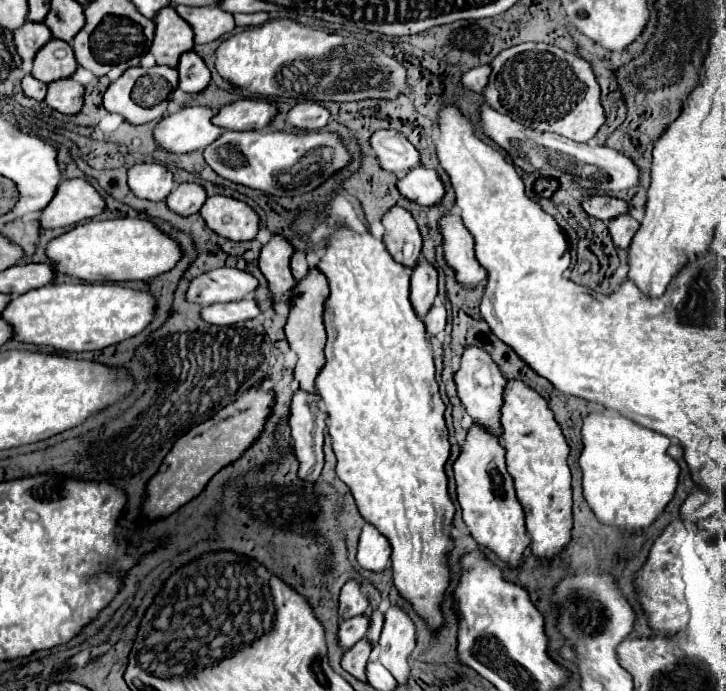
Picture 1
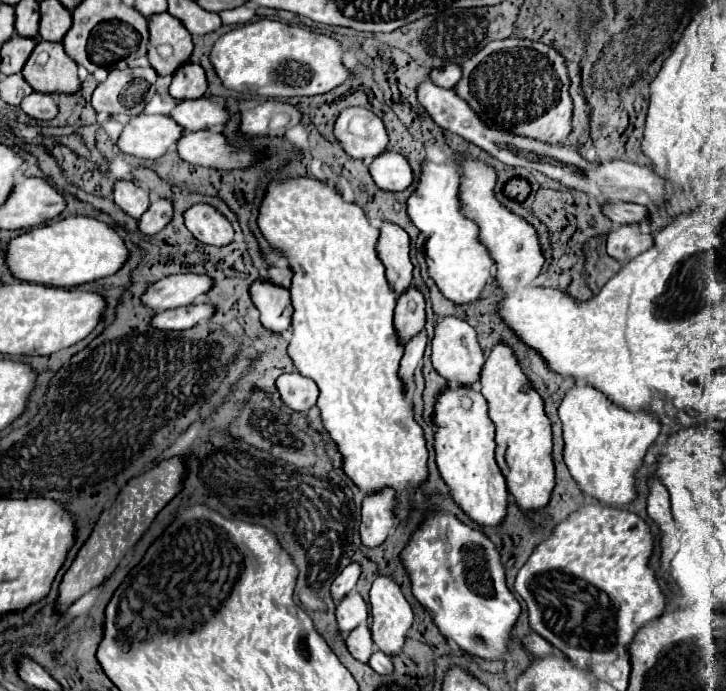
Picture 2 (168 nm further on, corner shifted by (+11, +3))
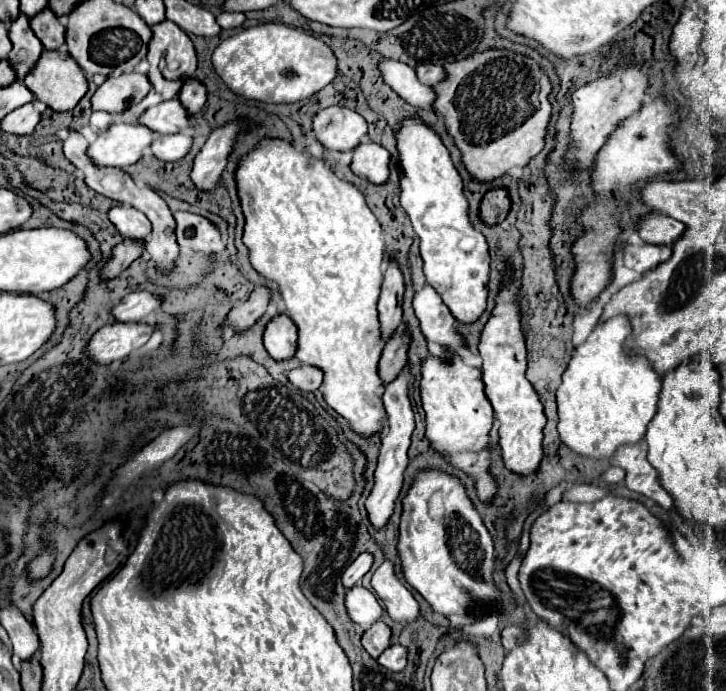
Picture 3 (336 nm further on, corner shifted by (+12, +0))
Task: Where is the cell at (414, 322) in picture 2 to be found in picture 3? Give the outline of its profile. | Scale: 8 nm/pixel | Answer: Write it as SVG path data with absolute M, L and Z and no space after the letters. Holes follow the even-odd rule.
M398 333L396 337L392 337L392 341L388 341L384 345L382 357L378 363L378 375L384 385L394 381L400 375L400 371L404 369L408 343L410 343L410 337L406 333Z

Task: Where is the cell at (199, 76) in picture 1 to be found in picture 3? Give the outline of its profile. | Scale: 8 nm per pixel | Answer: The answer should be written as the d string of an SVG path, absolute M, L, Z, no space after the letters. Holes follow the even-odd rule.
M190 79L190 81L184 83L178 99L184 105L184 109L194 117L194 115L198 115L204 109L204 103L206 103L206 87L200 81Z

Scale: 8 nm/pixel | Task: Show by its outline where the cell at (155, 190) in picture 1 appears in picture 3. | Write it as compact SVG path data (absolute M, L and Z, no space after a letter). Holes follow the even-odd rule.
M120 205L120 207L110 209L108 219L114 223L114 227L124 239L146 243L150 237L152 227L150 227L148 217L130 205Z

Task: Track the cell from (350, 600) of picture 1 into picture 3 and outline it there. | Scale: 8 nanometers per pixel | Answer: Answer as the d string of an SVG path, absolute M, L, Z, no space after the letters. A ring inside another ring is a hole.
M362 553L362 555L358 555L358 559L346 569L346 573L344 573L344 577L342 577L344 587L346 587L346 589L354 587L354 585L356 585L356 583L370 571L372 563L374 563L372 553Z

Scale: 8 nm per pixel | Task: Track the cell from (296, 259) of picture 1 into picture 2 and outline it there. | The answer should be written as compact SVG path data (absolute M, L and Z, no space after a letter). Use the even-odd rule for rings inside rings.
M271 266L269 272L267 272L267 280L279 284L279 286L285 286L289 288L291 286L291 278L293 278L293 270L287 266L287 268L277 268L277 266Z

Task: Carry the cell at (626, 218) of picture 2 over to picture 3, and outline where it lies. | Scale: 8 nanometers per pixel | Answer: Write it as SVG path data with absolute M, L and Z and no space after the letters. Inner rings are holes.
M652 213L638 223L640 237L652 245L672 245L674 241L680 239L684 229L686 229L684 223L658 213Z

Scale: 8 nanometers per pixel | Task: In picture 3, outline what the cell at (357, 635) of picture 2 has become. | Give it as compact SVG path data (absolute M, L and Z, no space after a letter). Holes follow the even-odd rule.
M376 621L370 629L366 629L366 633L362 637L362 645L372 657L378 659L380 653L390 645L390 635L392 635L390 627L382 621Z

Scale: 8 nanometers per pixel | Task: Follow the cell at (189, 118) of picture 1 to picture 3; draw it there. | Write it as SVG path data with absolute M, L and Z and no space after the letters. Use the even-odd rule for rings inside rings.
M110 125L90 143L86 155L98 167L124 169L136 163L154 139L156 135L142 125Z

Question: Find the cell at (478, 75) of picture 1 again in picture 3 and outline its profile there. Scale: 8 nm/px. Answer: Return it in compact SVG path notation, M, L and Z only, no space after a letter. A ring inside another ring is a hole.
M418 63L416 75L418 75L420 83L432 87L432 85L436 85L436 81L440 81L444 77L444 69L440 65L434 65L434 63Z

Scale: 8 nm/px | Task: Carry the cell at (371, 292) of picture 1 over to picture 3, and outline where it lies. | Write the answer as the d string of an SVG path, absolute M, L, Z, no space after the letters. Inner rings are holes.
M266 137L262 139L252 151L248 151L246 155L240 157L240 163L234 171L236 177L236 187L238 187L238 197L240 197L240 207L244 213L244 235L242 235L242 243L248 247L250 251L250 263L252 267L258 271L258 275L274 281L282 293L282 301L286 305L286 315L294 321L294 325L298 327L298 351L296 351L296 359L304 361L306 365L316 365L324 371L324 383L322 383L322 393L326 403L338 411L356 433L362 435L370 435L374 431L382 429L382 421L384 421L384 411L382 411L382 401L376 395L376 389L380 387L380 377L376 377L376 365L382 353L382 341L380 341L380 321L376 317L376 301L380 295L380 283L382 283L382 263L384 263L384 239L382 239L382 229L378 219L374 217L374 213L370 211L370 207L364 201L364 195L358 187L354 187L348 181L338 179L328 167L326 161L322 157L306 157L304 153L300 153L292 143L286 143L282 139L276 137Z

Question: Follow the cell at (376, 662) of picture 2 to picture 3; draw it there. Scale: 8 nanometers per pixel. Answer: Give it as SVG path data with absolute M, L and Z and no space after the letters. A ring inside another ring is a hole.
M390 645L380 657L380 665L384 665L390 671L402 671L408 661L408 649L402 645Z

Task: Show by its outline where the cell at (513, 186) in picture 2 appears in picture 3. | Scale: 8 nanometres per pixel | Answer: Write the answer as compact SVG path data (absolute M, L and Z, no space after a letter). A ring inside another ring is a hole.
M502 187L492 189L492 191L488 191L488 193L484 195L484 199L482 199L480 219L482 219L486 225L498 225L502 219L506 219L508 209L510 209L510 199L508 199L506 189L502 189Z

